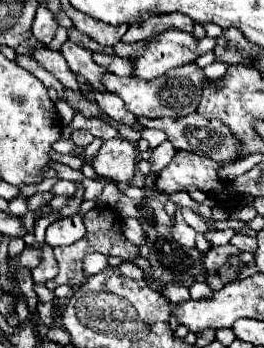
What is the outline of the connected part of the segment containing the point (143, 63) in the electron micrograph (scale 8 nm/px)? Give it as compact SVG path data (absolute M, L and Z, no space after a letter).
M163 31L155 37L155 43L135 59L135 75L141 79L157 79L169 69L193 63L203 53L215 47L215 39L197 39L185 31Z

